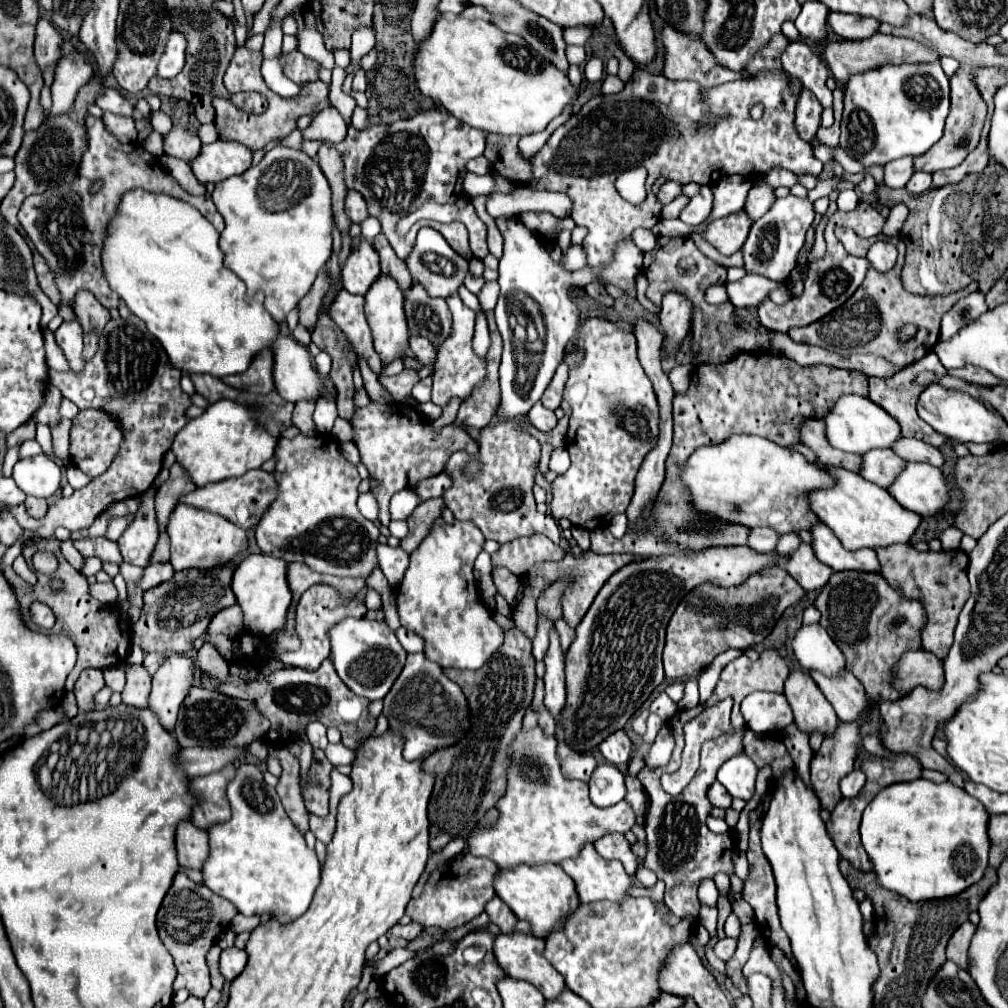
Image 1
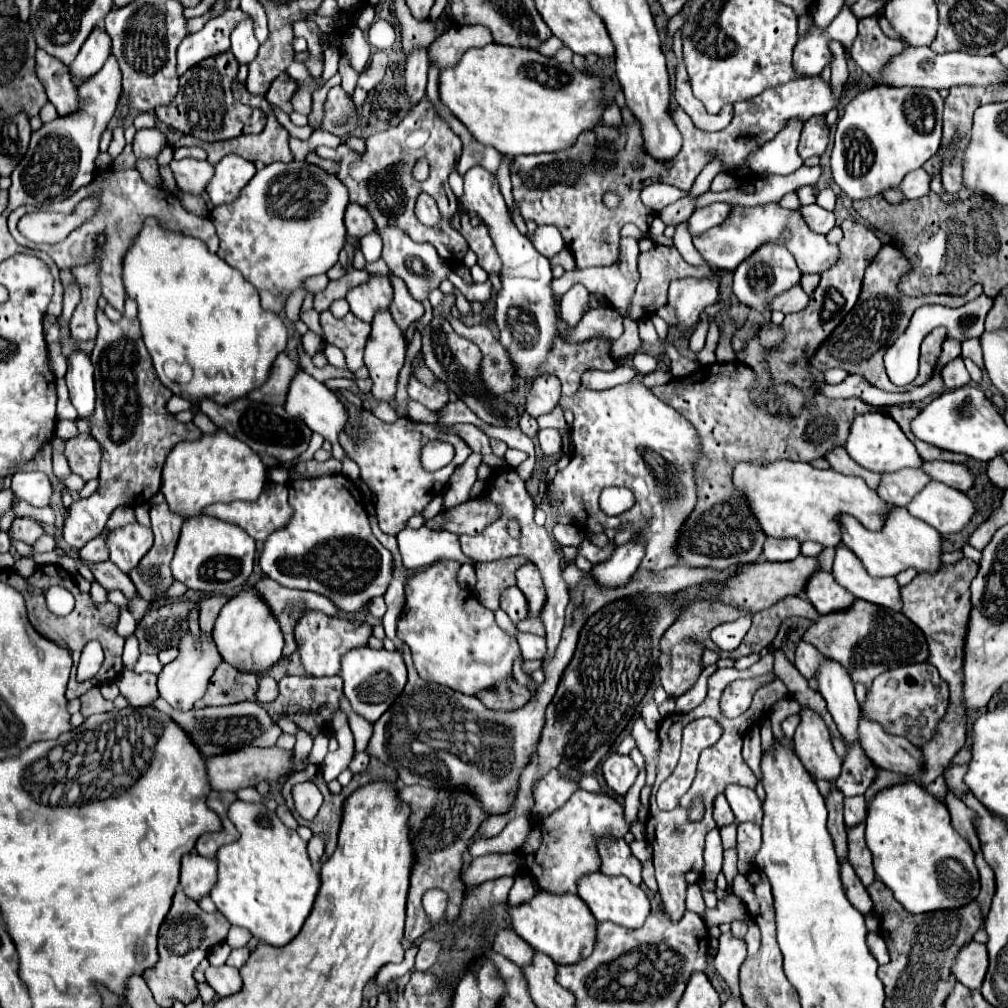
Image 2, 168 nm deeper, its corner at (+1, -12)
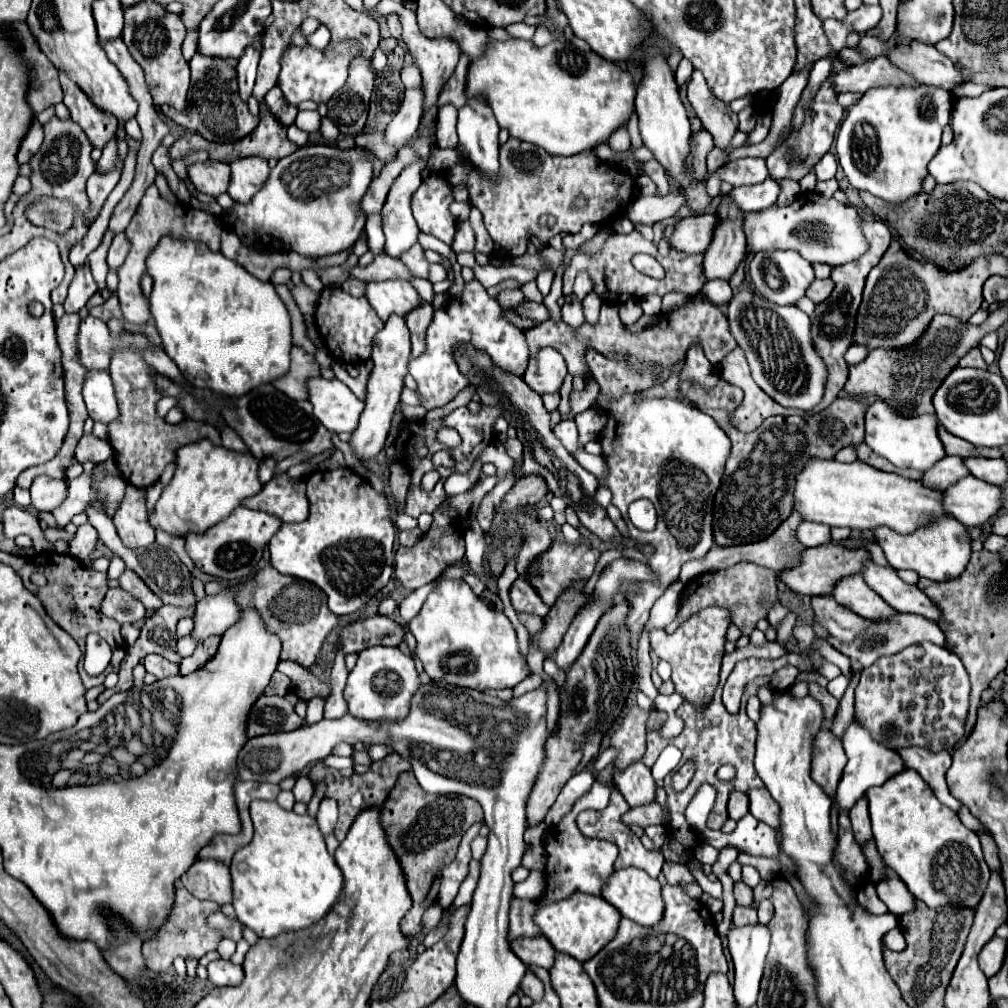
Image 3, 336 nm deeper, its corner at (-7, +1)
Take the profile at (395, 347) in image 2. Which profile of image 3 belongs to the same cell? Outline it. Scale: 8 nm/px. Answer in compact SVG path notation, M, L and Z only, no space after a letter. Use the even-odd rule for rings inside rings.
M392 314L388 318L388 322L384 324L384 328L374 336L374 346L372 346L372 372L368 378L368 396L366 396L366 408L360 416L360 424L358 428L352 432L350 444L356 452L356 456L360 460L370 460L376 458L380 454L380 450L384 448L386 436L390 432L390 422L394 416L394 410L400 402L400 392L404 388L404 376L406 372L406 364L410 360L410 336L408 336L408 328L402 316Z

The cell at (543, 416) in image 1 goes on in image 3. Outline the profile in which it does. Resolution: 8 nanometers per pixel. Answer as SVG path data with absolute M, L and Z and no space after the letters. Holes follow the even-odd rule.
M562 420L562 422L558 422L554 426L554 434L564 444L564 448L570 454L574 454L574 450L578 448L578 430L576 430L574 420Z

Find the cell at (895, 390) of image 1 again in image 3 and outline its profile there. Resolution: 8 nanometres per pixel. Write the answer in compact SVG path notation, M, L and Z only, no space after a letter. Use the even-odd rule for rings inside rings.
M938 424L938 436L944 444L944 450L946 454L954 454L954 456L960 456L960 458L968 458L968 456L984 456L984 458L1000 458L1002 452L998 448L980 448L980 446L974 446L962 438L956 438L954 434L946 432L942 428L942 424Z

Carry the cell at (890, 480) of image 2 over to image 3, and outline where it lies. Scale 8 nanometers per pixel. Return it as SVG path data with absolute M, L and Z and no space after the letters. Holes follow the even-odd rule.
M944 456L930 470L926 470L918 482L928 486L928 488L934 488L934 490L944 490L944 488L948 488L950 484L954 484L956 480L960 480L962 476L968 476L968 474L970 472L964 466L962 458Z

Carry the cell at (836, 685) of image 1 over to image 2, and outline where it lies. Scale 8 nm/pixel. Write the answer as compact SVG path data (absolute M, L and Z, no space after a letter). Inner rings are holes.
M860 719L858 733L866 755L874 761L876 767L906 777L922 773L922 751L910 745L910 741L904 737L886 735L878 723L866 719Z

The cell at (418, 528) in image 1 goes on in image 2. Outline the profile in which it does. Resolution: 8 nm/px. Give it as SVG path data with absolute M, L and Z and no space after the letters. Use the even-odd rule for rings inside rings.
M466 501L446 515L436 515L428 519L426 525L432 529L446 529L456 535L480 533L482 527L490 525L490 521L498 519L498 505L490 505L490 501Z

